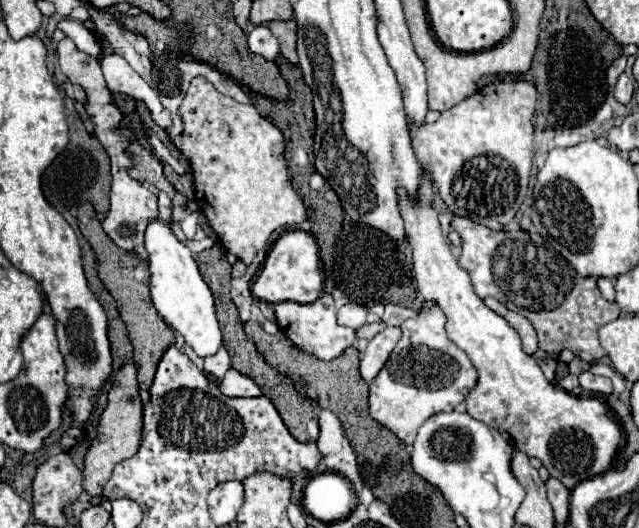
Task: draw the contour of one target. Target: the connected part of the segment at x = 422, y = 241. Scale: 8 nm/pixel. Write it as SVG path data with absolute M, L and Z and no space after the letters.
M426 172L424 176L426 182L420 184L418 202L410 200L404 190L398 190L400 208L408 242L414 250L412 258L418 290L446 314L450 340L468 354L478 370L478 384L466 400L468 414L496 428L516 450L538 458L550 476L560 480L566 488L574 488L606 472L622 442L620 424L608 416L606 404L598 398L580 398L550 384L534 356L522 350L518 332L478 298L468 272L458 266L448 242L442 238L438 212L432 202L430 176Z

